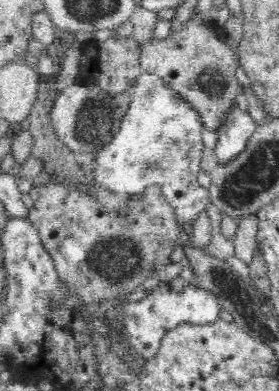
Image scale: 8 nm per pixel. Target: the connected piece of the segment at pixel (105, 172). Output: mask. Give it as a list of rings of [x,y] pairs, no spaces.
[[[143,72],[139,75],[131,88],[130,98],[131,102],[123,112],[119,124],[119,132],[111,134],[111,138],[95,150],[95,161],[88,173],[97,188],[124,194],[128,198],[142,197],[149,186],[159,185],[160,196],[171,205],[171,210],[175,213],[175,226],[180,232],[183,224],[191,224],[195,218],[199,218],[199,214],[209,204],[210,194],[197,181],[199,164],[205,150],[201,138],[203,123],[199,121],[195,109],[165,85],[156,74]]]

